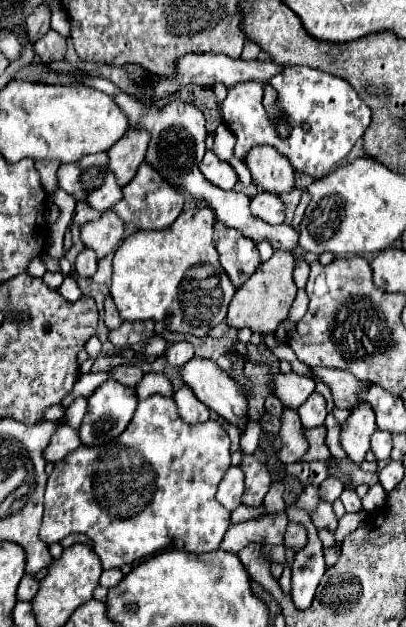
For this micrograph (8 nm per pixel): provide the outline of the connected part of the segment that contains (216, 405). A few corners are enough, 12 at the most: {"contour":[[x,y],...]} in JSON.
{"contour":[[194,357],[180,379],[206,407],[236,427],[248,399],[212,359]]}

